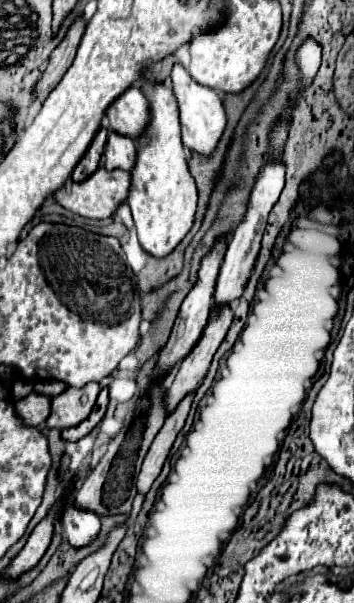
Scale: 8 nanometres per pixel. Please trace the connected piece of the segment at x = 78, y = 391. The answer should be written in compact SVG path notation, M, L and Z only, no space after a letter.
M88 384L84 388L66 388L60 396L54 396L52 414L48 416L46 428L64 430L86 420L96 404L98 392L98 384Z

